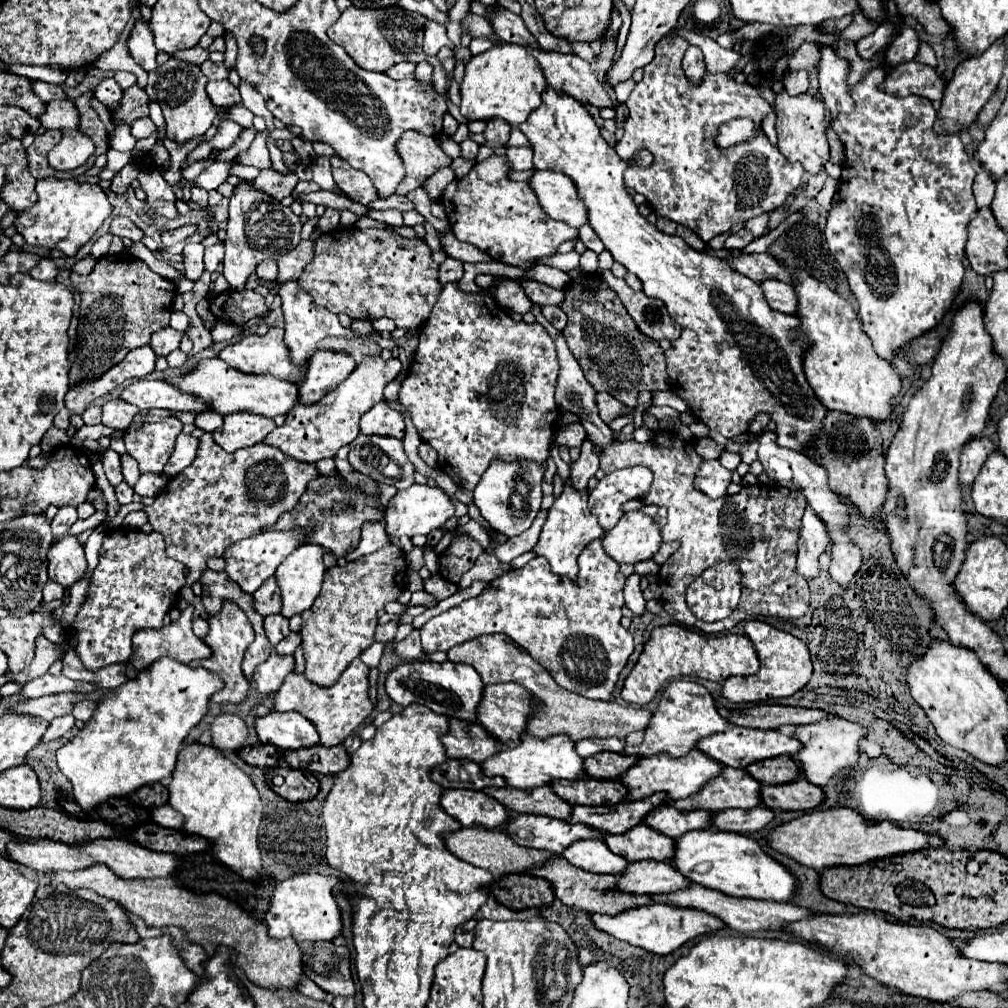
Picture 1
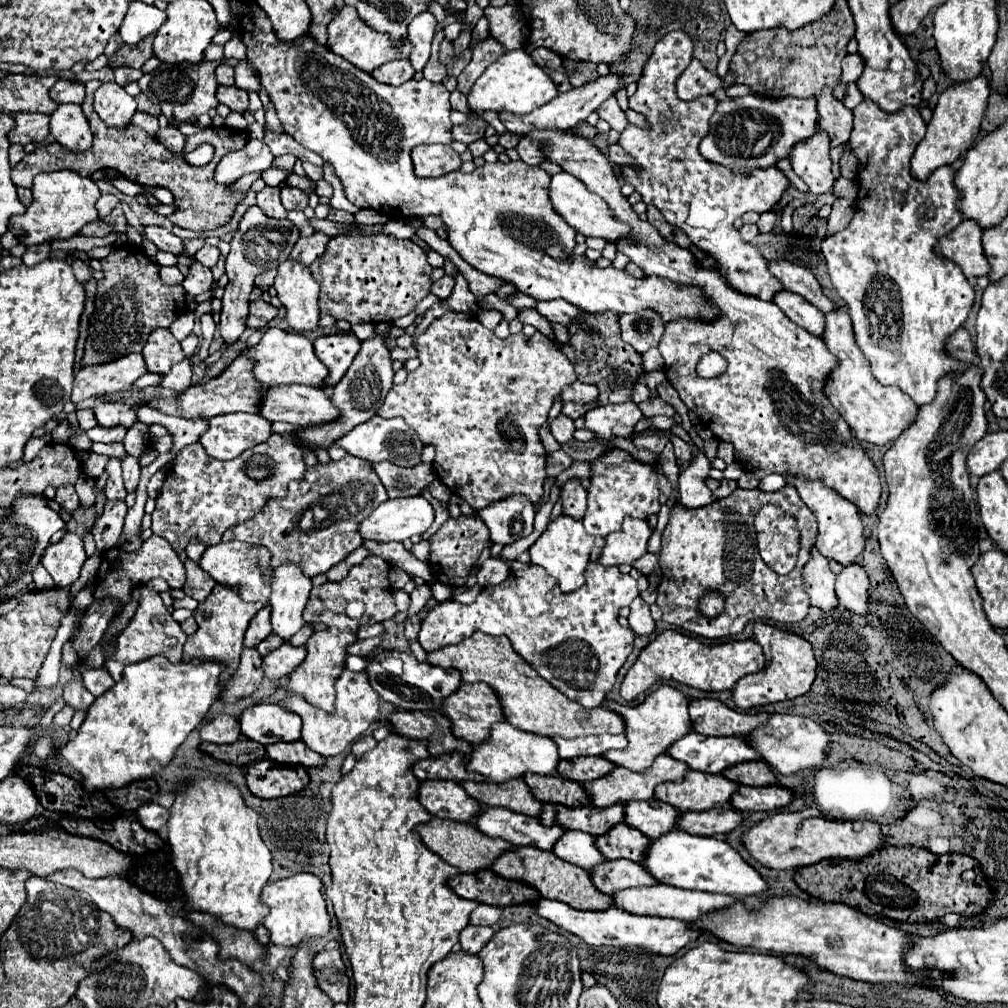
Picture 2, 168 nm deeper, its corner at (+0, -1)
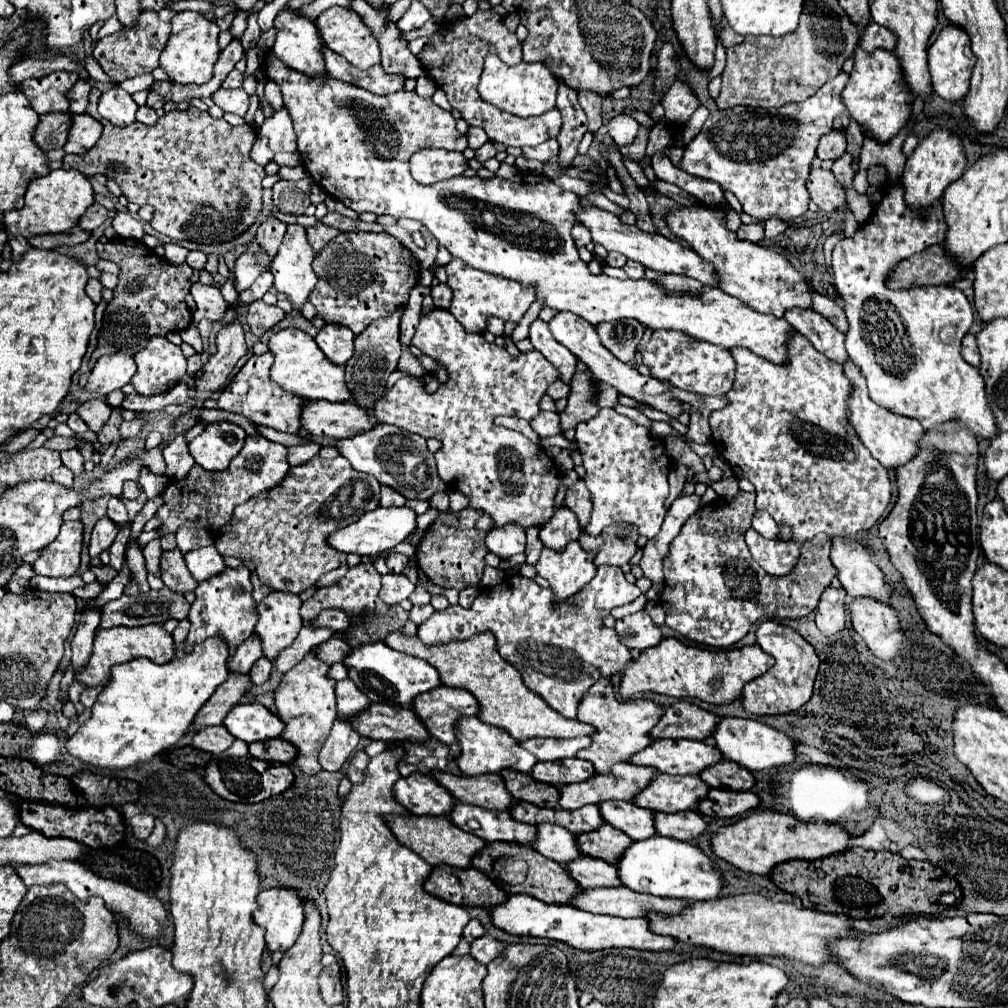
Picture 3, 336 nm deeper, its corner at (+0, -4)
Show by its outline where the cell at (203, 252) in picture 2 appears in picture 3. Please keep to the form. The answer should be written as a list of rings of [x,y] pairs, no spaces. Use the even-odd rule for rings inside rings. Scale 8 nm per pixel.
[[[193,250],[187,260],[185,260],[193,270],[203,270],[205,268],[205,262],[207,262],[207,254],[201,252],[201,250]]]

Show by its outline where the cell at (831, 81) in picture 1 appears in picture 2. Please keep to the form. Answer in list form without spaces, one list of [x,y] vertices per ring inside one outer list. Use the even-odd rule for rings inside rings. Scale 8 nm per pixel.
[[[831,87],[823,89],[817,95],[817,101],[819,101],[819,105],[817,105],[819,129],[829,135],[831,147],[845,145],[849,141],[849,133],[851,133],[851,125],[853,125],[853,113],[831,95]]]

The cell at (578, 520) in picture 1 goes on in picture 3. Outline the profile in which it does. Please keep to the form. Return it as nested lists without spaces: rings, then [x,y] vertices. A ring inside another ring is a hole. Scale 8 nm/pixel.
[[[571,540],[565,550],[541,550],[535,564],[537,574],[545,578],[557,600],[567,600],[577,594],[595,576],[595,554],[581,548],[577,540]]]

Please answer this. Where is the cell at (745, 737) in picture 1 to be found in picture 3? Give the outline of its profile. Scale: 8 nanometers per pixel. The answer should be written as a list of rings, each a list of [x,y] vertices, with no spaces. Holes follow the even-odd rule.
[[[655,740],[651,746],[635,754],[629,762],[653,766],[665,774],[701,774],[707,766],[723,762],[713,744],[701,740]]]

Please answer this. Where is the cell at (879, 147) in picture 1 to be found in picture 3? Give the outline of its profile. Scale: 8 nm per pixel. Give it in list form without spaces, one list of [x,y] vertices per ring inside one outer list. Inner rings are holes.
[[[895,182],[891,184],[891,188],[885,188],[883,190],[883,198],[881,202],[873,208],[871,216],[859,226],[859,230],[851,236],[851,238],[845,238],[841,240],[835,248],[833,248],[833,262],[831,262],[831,268],[833,268],[833,278],[835,278],[835,288],[837,288],[837,294],[841,296],[843,300],[843,310],[847,314],[847,322],[849,322],[849,330],[847,330],[847,340],[845,340],[845,346],[847,346],[847,352],[849,352],[849,358],[861,368],[863,376],[867,378],[867,386],[869,386],[869,396],[883,408],[891,410],[891,412],[897,412],[897,414],[903,414],[903,416],[911,416],[911,418],[917,418],[925,430],[935,430],[935,426],[939,426],[939,422],[947,422],[947,420],[959,420],[963,426],[967,426],[969,430],[973,430],[977,434],[977,438],[991,438],[995,434],[995,418],[993,418],[993,412],[987,404],[987,398],[985,398],[985,384],[983,384],[983,376],[979,372],[979,368],[967,364],[961,356],[961,338],[969,332],[971,324],[973,324],[973,306],[969,304],[967,296],[959,290],[959,288],[953,288],[953,286],[911,286],[911,288],[899,288],[899,290],[893,290],[889,288],[889,276],[891,272],[909,256],[925,250],[927,246],[931,244],[941,244],[947,236],[947,222],[943,218],[943,208],[941,208],[941,200],[933,202],[933,206],[927,206],[927,208],[921,208],[921,210],[911,210],[903,198],[905,194],[905,188],[901,182]]]

